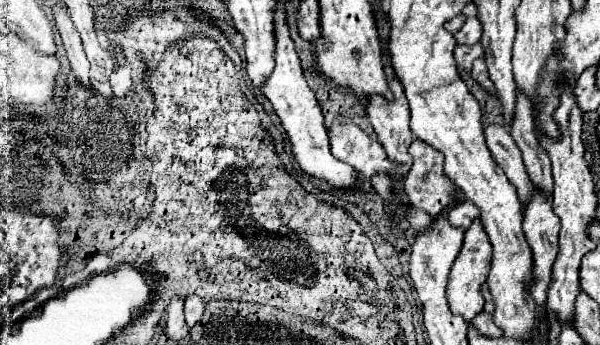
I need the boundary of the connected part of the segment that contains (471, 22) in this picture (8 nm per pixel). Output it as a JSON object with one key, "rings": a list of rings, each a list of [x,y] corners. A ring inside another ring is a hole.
{"rings":[[[467,18],[465,26],[455,32],[457,44],[477,44],[481,40],[481,22],[477,18]]]}

